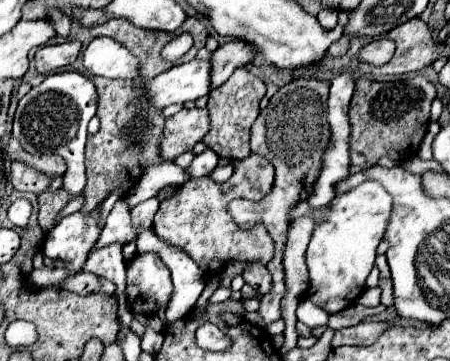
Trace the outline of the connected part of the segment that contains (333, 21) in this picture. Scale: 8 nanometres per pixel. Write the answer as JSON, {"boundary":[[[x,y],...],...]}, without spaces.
{"boundary":[[[321,7],[321,11],[319,11],[319,23],[321,23],[321,27],[333,29],[333,27],[337,25],[337,21],[339,21],[337,15],[339,15],[339,13],[337,13],[337,9],[333,9],[333,7]]]}

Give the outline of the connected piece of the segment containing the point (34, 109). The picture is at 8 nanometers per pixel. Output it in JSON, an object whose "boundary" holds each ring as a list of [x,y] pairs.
{"boundary":[[[77,71],[49,73],[45,81],[33,87],[21,101],[13,119],[13,137],[29,153],[57,153],[67,161],[63,187],[71,195],[79,195],[85,187],[85,139],[87,123],[97,109],[95,85]]]}

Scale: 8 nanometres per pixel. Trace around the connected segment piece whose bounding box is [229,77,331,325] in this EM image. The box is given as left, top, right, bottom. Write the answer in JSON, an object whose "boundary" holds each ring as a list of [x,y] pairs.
{"boundary":[[[299,77],[283,85],[271,99],[269,105],[259,113],[251,127],[251,153],[263,155],[275,167],[275,183],[271,193],[255,203],[247,199],[235,199],[229,205],[229,213],[240,227],[253,227],[257,221],[263,221],[273,243],[275,255],[267,263],[267,269],[273,277],[273,287],[267,295],[261,297],[261,317],[265,325],[281,319],[281,299],[285,297],[285,273],[283,273],[283,249],[287,243],[287,231],[291,225],[291,207],[299,201],[311,197],[315,179],[319,177],[323,155],[331,143],[331,125],[327,121],[327,97],[329,81],[319,81],[313,77]]]}

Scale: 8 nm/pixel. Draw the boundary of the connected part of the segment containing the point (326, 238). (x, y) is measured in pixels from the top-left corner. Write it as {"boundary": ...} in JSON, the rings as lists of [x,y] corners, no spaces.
{"boundary":[[[363,181],[349,193],[333,199],[327,221],[315,225],[311,243],[307,247],[307,299],[331,315],[347,309],[357,301],[357,297],[365,291],[365,279],[373,269],[377,245],[383,241],[389,213],[391,197],[377,181]]]}

